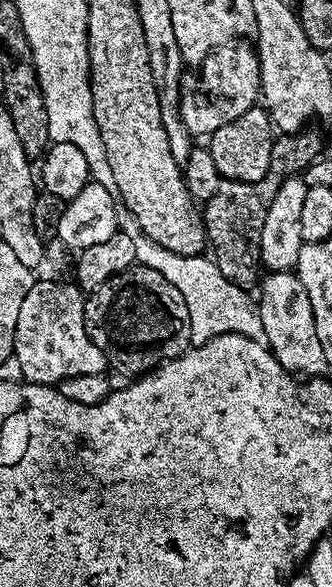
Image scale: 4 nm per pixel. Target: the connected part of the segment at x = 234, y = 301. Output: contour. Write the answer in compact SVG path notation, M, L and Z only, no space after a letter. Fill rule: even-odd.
M125 208L119 210L118 229L129 236L129 240L133 240L136 263L153 268L153 272L161 272L161 276L165 276L165 280L169 280L169 284L173 284L173 288L177 288L177 292L185 296L192 343L208 342L218 334L240 334L258 342L264 341L265 328L261 324L256 299L248 291L221 276L221 268L210 257L194 254L186 258L177 252L161 248L161 244L149 240L149 236L141 232L137 220Z

